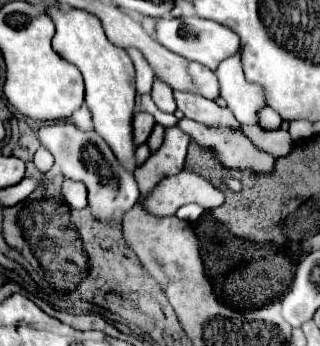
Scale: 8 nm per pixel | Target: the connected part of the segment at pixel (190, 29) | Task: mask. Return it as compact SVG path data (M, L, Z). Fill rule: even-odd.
M198 16L192 18L162 18L156 22L156 40L166 46L170 52L180 54L186 60L194 60L198 64L204 64L210 70L218 68L218 62L224 58L236 54L240 50L240 38L230 28L214 22L204 20Z

